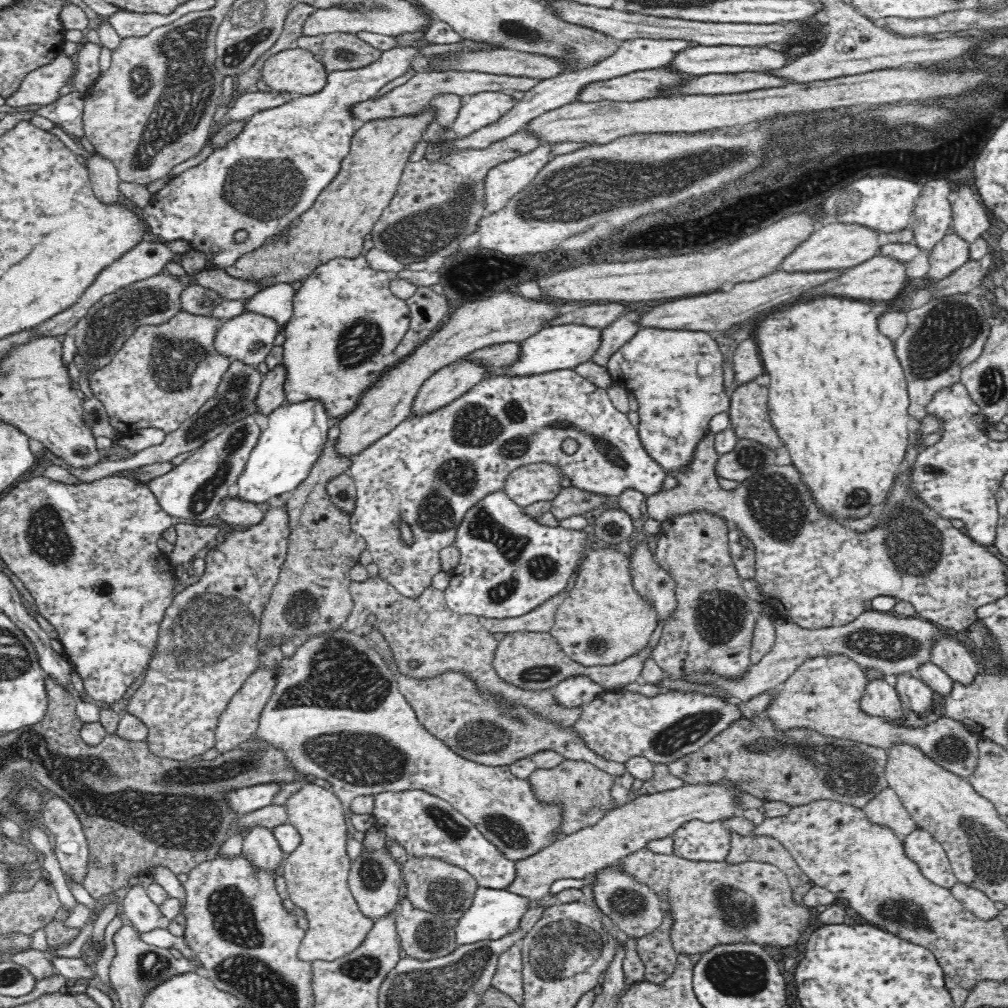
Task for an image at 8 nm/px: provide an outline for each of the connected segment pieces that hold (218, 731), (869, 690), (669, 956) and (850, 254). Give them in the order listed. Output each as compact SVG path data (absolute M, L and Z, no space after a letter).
M277 668L274 670L258 670L246 680L242 688L232 697L226 710L221 714L215 729L215 746L213 749L216 749L218 754L236 749L240 743L247 741L257 732L262 709L270 700L276 681Z
M880 678L868 681L860 699L860 708L870 716L880 716L899 723L903 705L891 680Z
M666 913L657 929L638 938L636 950L645 967L643 982L663 985L675 971L678 953L671 941L671 928L672 917Z
M833 222L821 230L814 231L794 250L778 270L786 272L814 272L814 270L843 270L867 262L870 258L880 255L882 245L878 241L880 232L861 224L847 222Z

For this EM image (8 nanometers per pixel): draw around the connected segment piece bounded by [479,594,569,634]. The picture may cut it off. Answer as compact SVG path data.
M558 594L554 598L548 599L542 606L536 610L528 612L526 615L516 618L486 618L479 617L482 627L492 633L512 633L512 632L546 632L553 631L557 609L560 607L562 600L566 599L569 594Z

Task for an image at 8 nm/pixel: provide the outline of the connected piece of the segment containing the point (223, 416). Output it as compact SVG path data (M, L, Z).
M232 360L226 372L222 374L215 396L202 404L193 417L186 418L184 422L181 422L176 430L166 433L164 442L149 446L134 454L132 458L99 462L97 465L88 467L87 469L71 468L68 471L76 478L76 482L89 483L111 476L113 473L118 473L119 471L131 471L134 468L138 468L138 466L146 466L146 464L154 464L154 462L168 462L172 458L176 458L179 454L194 451L196 448L202 446L206 440L210 440L216 434L224 431L226 426L230 426L230 424L238 422L238 420L248 418L248 416L259 410L257 405L258 392L262 379L262 373L260 373L256 366L244 364L241 360Z

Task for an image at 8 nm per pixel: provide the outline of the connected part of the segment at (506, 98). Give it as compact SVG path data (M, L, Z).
M483 92L470 95L468 102L461 106L458 117L454 119L450 128L457 137L471 136L506 116L508 111L514 108L515 102L510 92Z

